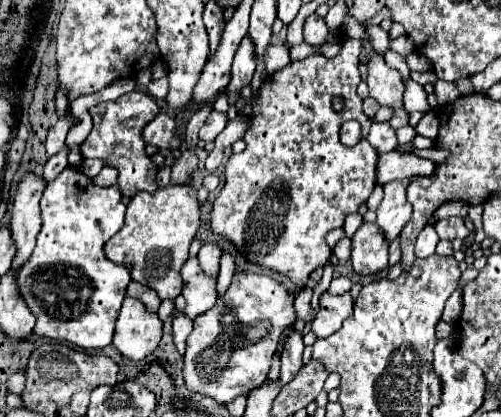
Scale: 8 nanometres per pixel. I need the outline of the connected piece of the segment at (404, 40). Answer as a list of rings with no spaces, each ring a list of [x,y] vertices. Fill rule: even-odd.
[[[401,35],[397,39],[391,39],[391,49],[405,57],[405,55],[409,55],[413,51],[413,41],[407,35]]]

